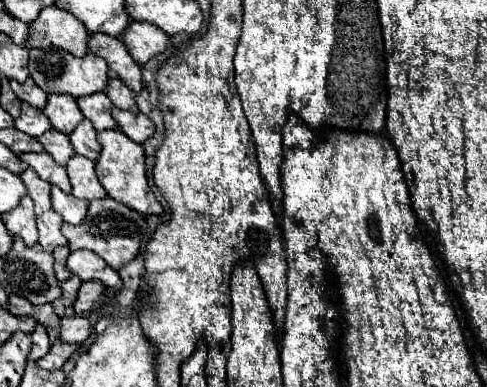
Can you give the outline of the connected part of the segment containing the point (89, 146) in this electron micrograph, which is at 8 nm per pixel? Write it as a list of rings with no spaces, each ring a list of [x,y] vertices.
[[[84,119],[84,121],[74,129],[74,133],[70,135],[70,141],[72,141],[74,151],[76,151],[78,155],[84,155],[84,157],[88,157],[88,159],[92,159],[92,161],[98,159],[98,155],[100,155],[100,143],[96,141],[96,129],[94,129],[92,121]]]

